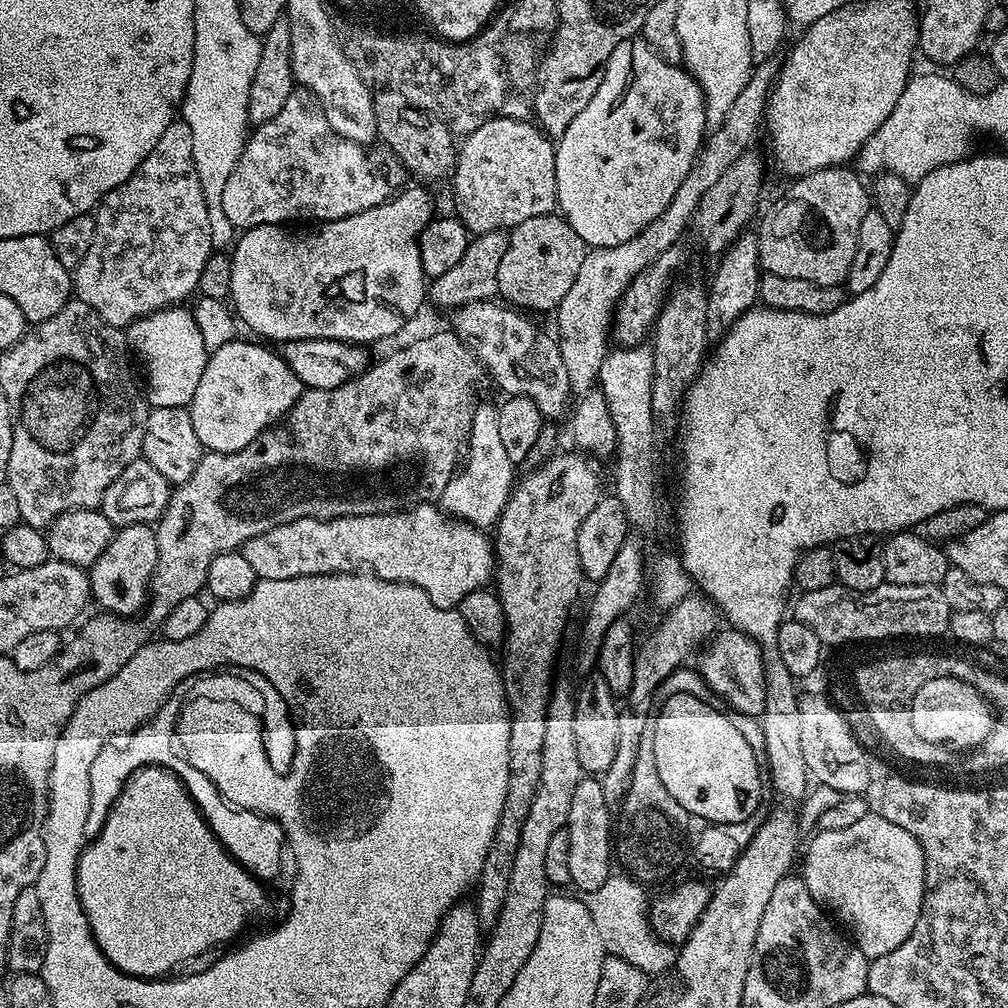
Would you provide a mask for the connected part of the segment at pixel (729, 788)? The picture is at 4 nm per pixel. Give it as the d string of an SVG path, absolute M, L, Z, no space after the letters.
M674 694L663 701L655 713L654 726L654 766L662 777L662 786L678 800L690 813L700 815L712 824L732 824L750 819L765 799L766 784L760 781L762 766L754 762L754 750L742 738L742 733L734 726L731 715L719 712L707 704L707 699L690 694Z

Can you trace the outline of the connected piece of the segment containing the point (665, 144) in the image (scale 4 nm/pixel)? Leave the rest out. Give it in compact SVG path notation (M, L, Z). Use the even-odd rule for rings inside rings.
M644 39L623 40L614 50L614 54L610 54L608 63L604 65L603 70L604 77L600 79L598 90L594 90L594 98L590 98L590 102L586 102L586 110L582 110L582 114L578 114L578 118L574 118L574 122L570 122L570 126L565 130L564 135L559 137L558 143L555 145L556 199L559 211L567 220L568 225L578 234L578 238L582 238L585 245L592 248L618 246L622 242L634 238L638 233L646 230L662 214L662 210L666 210L666 206L670 206L670 200L674 198L674 194L678 194L678 186L682 186L682 178L686 178L686 174L690 174L690 170L697 162L702 145L706 140L706 129L708 128L704 95L696 79L680 64L671 64L669 60L662 59Z

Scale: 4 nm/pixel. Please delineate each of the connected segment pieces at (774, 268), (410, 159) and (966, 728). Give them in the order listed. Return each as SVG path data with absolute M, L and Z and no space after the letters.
M851 167L823 168L809 176L801 176L788 192L788 197L769 214L764 225L758 228L760 238L760 267L769 276L782 278L806 278L806 282L818 282L822 286L843 285L848 278L850 262L854 262L858 226L870 211L870 192L851 172Z
M385 88L377 91L373 95L372 101L374 102L374 114L376 115L376 135L381 141L384 139L386 147L392 148L393 154L400 159L405 170L410 175L417 176L420 179L417 181L428 186L433 186L432 184L438 183L439 180L447 181L456 170L456 153L458 151L457 145L455 143L452 145L452 139L454 139L452 129L439 116L410 106L409 102L406 102L406 99L394 90Z
M936 677L926 681L914 694L908 710L914 731L927 742L943 744L951 750L973 750L983 742L996 724L993 705L974 685L956 677Z

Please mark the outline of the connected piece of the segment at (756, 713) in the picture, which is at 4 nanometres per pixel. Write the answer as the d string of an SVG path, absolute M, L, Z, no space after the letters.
M721 631L711 641L713 644L705 650L704 657L701 658L700 664L698 663L698 671L704 677L705 685L711 691L713 688L726 703L731 705L729 706L731 709L745 712L747 716L759 717L767 702L764 649L744 632L727 631L724 633Z

